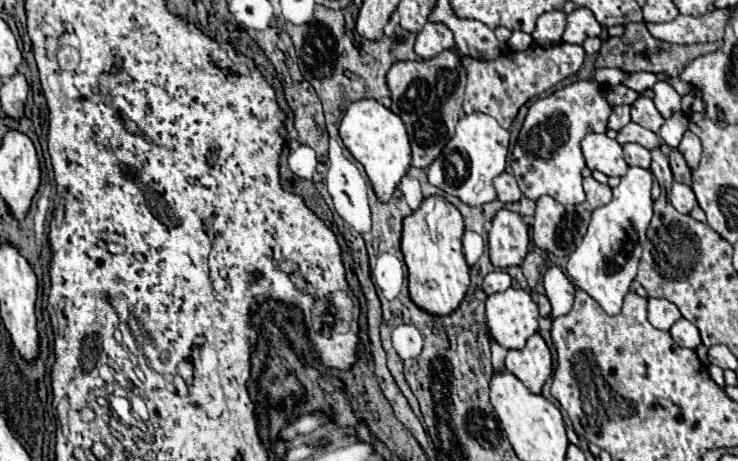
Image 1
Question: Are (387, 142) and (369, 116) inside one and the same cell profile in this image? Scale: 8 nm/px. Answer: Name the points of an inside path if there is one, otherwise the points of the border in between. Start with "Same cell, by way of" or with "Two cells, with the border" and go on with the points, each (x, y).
Same cell, by way of (381, 126)

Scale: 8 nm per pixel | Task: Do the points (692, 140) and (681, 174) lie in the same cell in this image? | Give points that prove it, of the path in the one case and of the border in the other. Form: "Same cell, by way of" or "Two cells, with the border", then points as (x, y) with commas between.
Two cells, with the border (677, 148), (692, 172)

